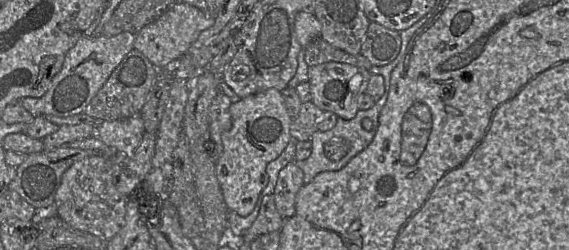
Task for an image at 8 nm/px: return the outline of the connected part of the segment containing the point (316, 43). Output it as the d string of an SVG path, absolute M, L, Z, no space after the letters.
M316 38L304 48L304 57L309 67L326 62L340 62L369 70L373 65L364 56L351 55L338 49L322 38Z

